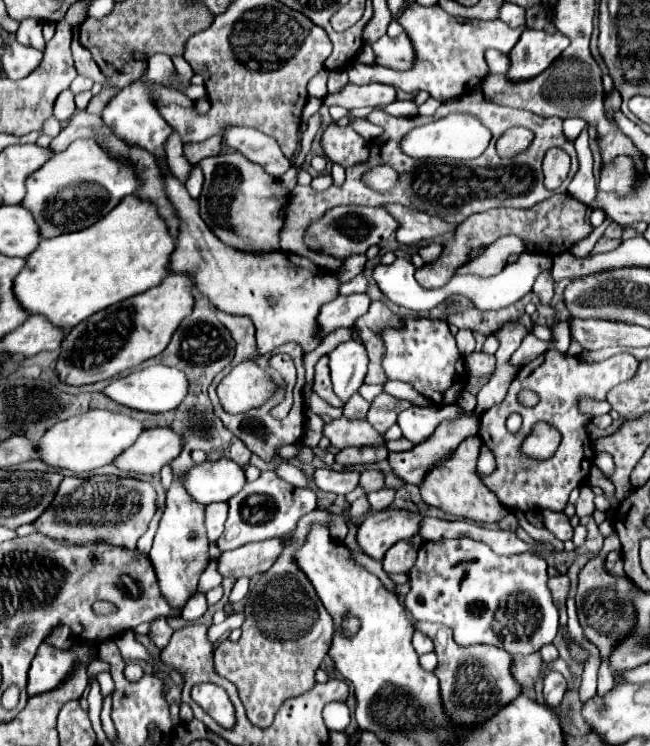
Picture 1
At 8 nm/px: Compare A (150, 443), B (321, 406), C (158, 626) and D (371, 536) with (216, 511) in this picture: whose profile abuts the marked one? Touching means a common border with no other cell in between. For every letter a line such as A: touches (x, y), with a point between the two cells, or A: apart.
A: apart
B: apart
C: apart
D: apart

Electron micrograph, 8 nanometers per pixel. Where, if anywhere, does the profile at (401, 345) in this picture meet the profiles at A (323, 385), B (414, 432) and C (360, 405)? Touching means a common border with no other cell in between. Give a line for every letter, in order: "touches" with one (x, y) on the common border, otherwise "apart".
A: apart
B: touches (444, 404)
C: apart

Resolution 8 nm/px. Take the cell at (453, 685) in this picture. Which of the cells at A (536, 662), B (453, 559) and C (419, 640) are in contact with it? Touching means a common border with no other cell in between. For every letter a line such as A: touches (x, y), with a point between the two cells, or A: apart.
A: touches (512, 675)
B: touches (460, 644)
C: touches (428, 637)

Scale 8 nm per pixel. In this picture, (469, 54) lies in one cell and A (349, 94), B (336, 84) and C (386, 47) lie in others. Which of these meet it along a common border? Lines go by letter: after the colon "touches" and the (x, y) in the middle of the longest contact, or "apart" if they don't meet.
A: touches (371, 83)
B: touches (346, 73)
C: touches (414, 60)

